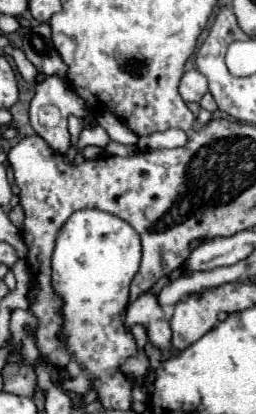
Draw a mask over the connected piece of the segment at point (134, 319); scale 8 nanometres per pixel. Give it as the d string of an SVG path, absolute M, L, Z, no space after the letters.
M143 293L137 301L133 301L127 309L125 327L131 329L133 325L145 325L149 341L163 351L163 359L169 357L171 349L171 329L169 321L165 317L163 307L159 305L159 299L155 293Z

